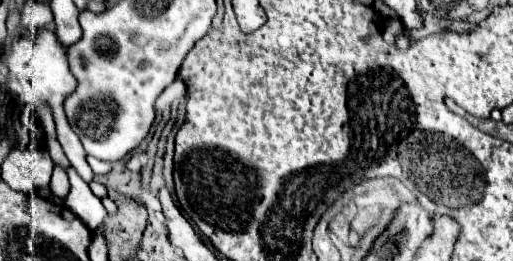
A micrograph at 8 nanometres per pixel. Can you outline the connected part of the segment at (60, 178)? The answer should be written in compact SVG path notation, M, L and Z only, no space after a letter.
M55 166L55 174L51 178L51 184L49 184L51 192L57 194L59 198L65 198L69 194L69 178L67 178L67 172L59 166Z

